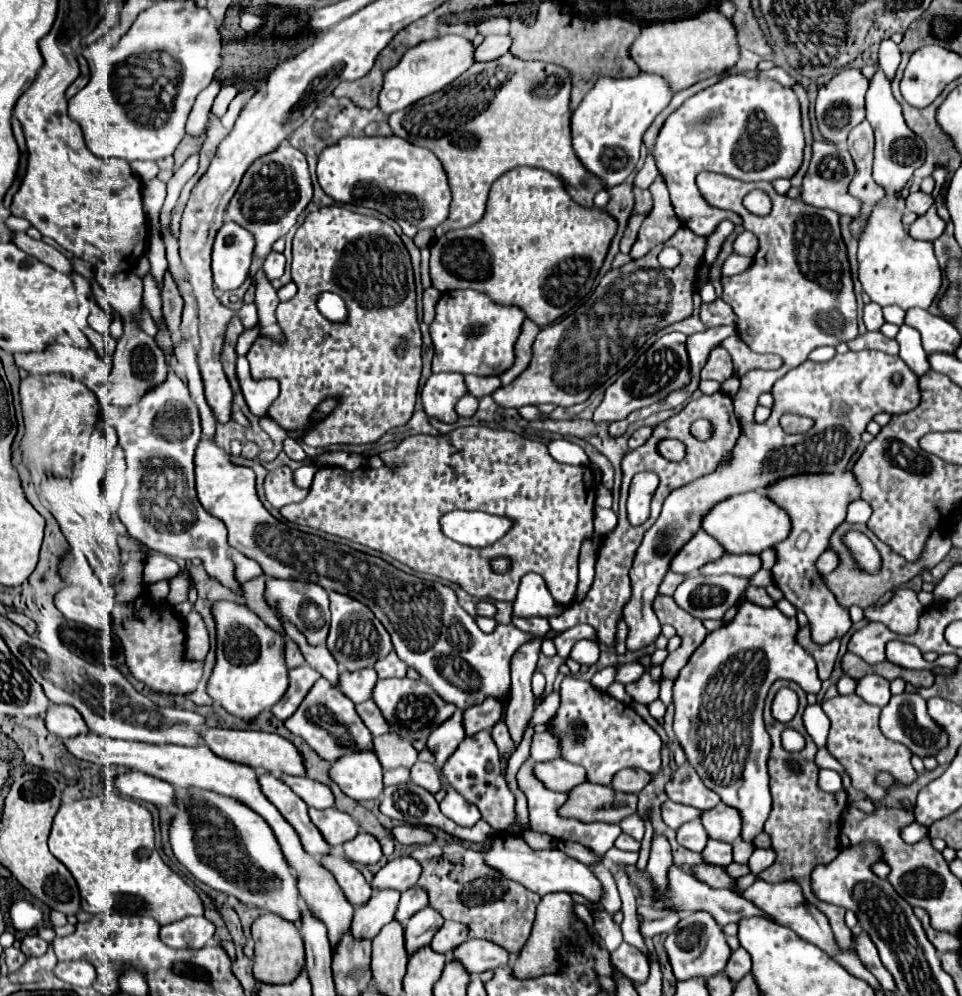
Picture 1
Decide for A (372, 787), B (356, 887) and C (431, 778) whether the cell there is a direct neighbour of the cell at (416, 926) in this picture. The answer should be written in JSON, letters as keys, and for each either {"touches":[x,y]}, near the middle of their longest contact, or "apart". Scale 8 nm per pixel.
{"A":"apart","B":"apart","C":"apart"}

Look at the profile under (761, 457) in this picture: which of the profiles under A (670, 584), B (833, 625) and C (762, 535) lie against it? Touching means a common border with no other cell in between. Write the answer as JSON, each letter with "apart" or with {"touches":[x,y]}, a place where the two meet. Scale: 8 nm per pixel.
{"A":{"touches":[661,581]},"B":{"touches":[806,473]},"C":{"touches":[727,498]}}

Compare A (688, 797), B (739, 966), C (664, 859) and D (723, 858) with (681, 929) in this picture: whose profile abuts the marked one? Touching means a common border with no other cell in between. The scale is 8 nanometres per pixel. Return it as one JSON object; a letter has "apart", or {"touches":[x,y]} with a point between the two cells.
{"A":"apart","B":{"touches":[727,961]},"C":"apart","D":"apart"}

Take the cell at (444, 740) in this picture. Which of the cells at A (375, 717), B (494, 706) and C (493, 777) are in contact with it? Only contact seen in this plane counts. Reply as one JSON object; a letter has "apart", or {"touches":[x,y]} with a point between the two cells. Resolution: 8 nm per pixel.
{"A":"apart","B":{"touches":[462,724]},"C":{"touches":[452,754]}}

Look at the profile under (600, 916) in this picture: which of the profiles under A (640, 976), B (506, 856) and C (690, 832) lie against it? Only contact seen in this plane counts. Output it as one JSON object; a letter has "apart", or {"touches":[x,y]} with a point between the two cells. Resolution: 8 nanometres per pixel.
{"A":{"touches":[616,948]},"B":{"touches":[585,897]},"C":"apart"}

